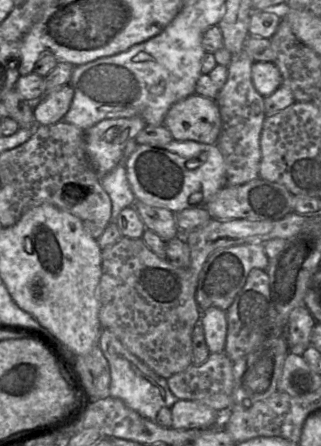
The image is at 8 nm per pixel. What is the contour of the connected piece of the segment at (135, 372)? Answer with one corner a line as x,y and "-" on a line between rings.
101,330
98,346
110,367
110,396
122,400
130,409
151,421
156,420
162,407
171,408
177,402
178,399
168,387
167,379
157,375
130,353
109,330

